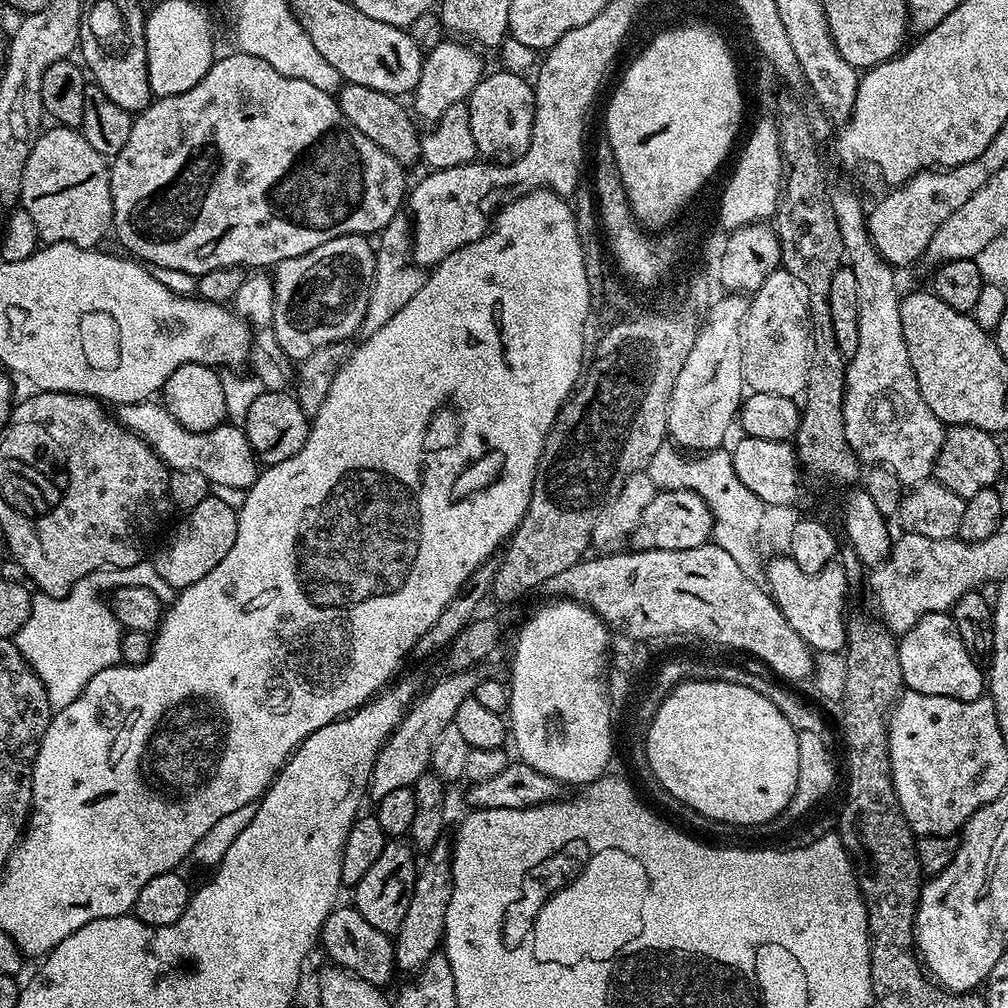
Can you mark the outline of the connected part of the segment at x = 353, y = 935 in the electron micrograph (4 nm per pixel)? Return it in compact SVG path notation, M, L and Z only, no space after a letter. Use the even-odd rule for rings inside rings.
M355 906L348 908L333 907L331 914L326 918L318 937L319 947L329 956L331 963L338 968L345 968L358 978L377 986L391 978L396 968L396 946L393 937L387 932L370 926L366 918Z

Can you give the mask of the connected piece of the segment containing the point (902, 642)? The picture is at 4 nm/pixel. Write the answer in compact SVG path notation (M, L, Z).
M948 612L926 614L909 632L899 637L898 662L902 662L904 688L955 700L977 700L985 695L986 676L958 634L958 626Z

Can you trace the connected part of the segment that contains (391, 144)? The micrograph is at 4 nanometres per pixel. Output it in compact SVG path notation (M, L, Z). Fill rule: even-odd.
M345 83L335 93L335 98L342 114L346 114L346 122L350 122L354 130L362 130L362 134L366 134L366 138L370 138L374 146L382 146L382 150L386 150L390 158L405 166L411 166L420 160L421 133L416 132L417 121L405 105L405 109L400 105L401 101L397 97L382 90L370 90L370 86Z

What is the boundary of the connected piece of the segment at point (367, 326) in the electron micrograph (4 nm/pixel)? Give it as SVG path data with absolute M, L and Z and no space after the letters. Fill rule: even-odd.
M397 214L390 222L378 233L378 243L375 245L376 269L372 275L372 287L368 289L368 305L364 315L362 325L365 333L374 330L382 330L418 290L422 290L424 277L426 275L423 267L410 262L412 251L412 237L410 235L410 220L407 215ZM380 240L380 244L379 244Z

